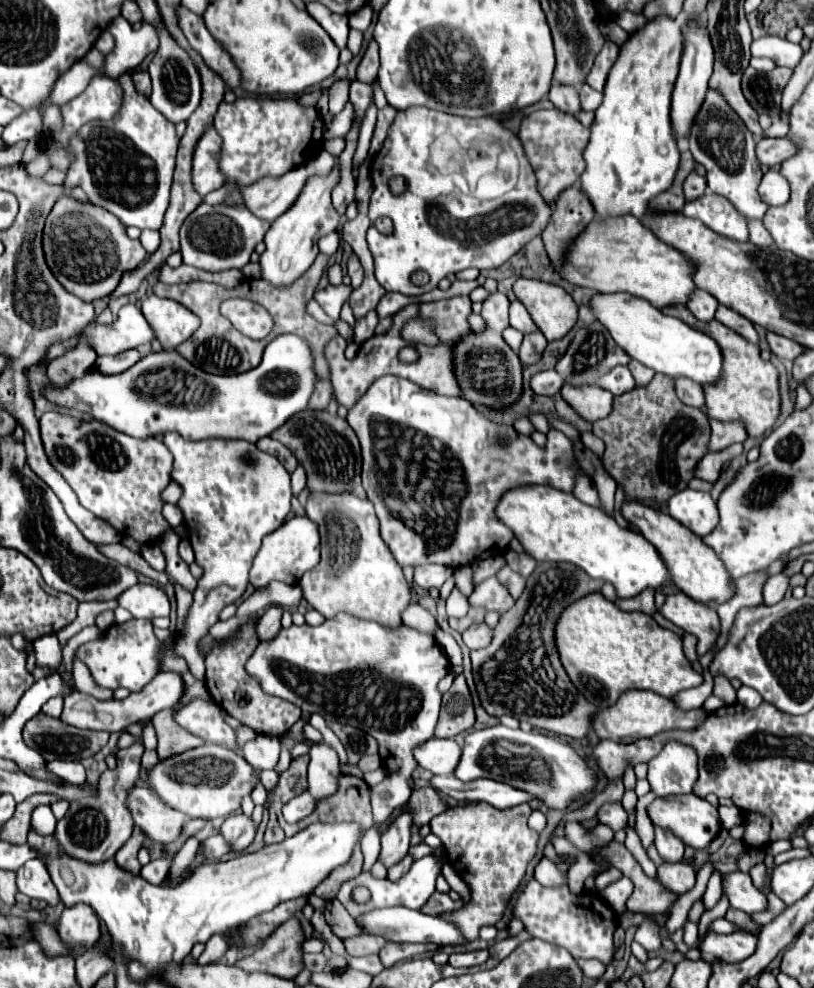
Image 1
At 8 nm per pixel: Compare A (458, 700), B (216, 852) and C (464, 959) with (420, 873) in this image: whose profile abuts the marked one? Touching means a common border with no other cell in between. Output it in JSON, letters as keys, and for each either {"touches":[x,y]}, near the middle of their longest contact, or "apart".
{"A":"apart","B":"apart","C":"apart"}

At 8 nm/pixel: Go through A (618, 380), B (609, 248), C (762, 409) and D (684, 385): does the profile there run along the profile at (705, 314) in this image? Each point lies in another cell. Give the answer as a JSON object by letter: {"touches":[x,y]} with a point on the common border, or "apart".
{"A":"apart","B":{"touches":[690,296]},"C":{"touches":[696,318]},"D":"apart"}

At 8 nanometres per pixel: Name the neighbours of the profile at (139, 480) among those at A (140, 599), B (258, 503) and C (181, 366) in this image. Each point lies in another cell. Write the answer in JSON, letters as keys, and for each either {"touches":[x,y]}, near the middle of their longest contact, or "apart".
{"A":"apart","B":{"touches":[170,453]},"C":{"touches":[133,436]}}

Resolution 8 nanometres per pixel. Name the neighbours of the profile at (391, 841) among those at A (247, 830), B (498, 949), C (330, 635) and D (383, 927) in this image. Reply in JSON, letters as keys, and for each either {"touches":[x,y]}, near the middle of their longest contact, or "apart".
{"A":"apart","B":"apart","C":{"touches":[380,846]},"D":"apart"}

